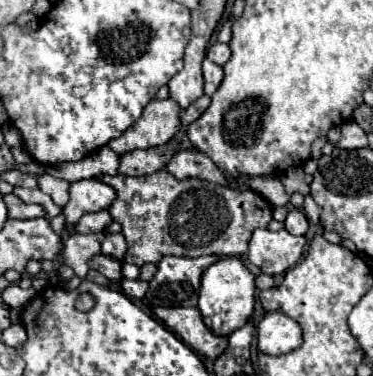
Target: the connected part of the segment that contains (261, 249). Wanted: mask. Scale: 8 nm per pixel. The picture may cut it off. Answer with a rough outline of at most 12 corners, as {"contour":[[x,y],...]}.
{"contour":[[255,229],[247,259],[281,275],[303,257],[307,239]]}

